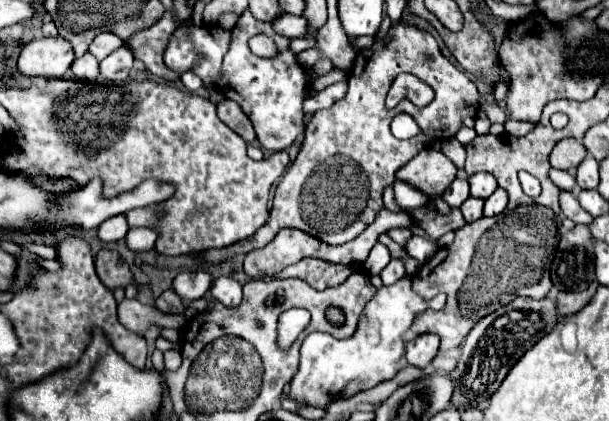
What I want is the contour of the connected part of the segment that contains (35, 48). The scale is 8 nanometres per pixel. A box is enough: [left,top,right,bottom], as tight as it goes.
[18,38,74,78]

